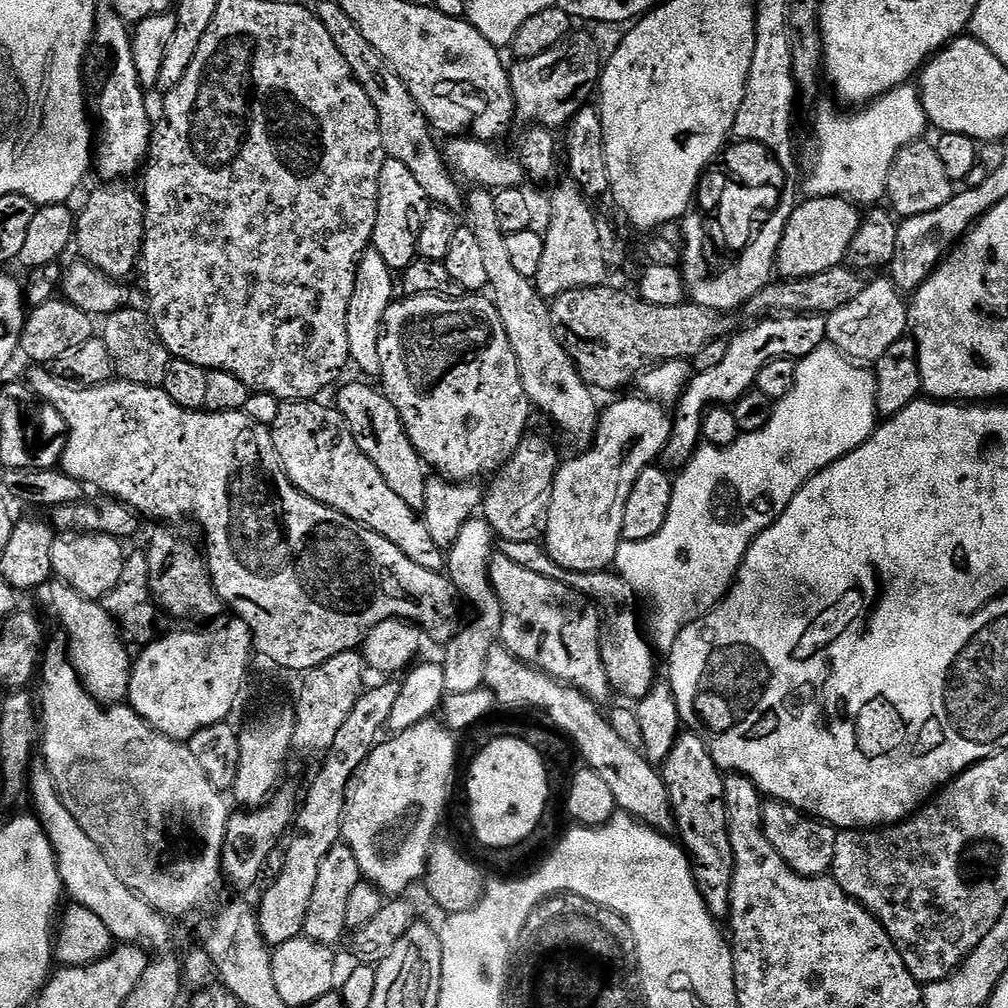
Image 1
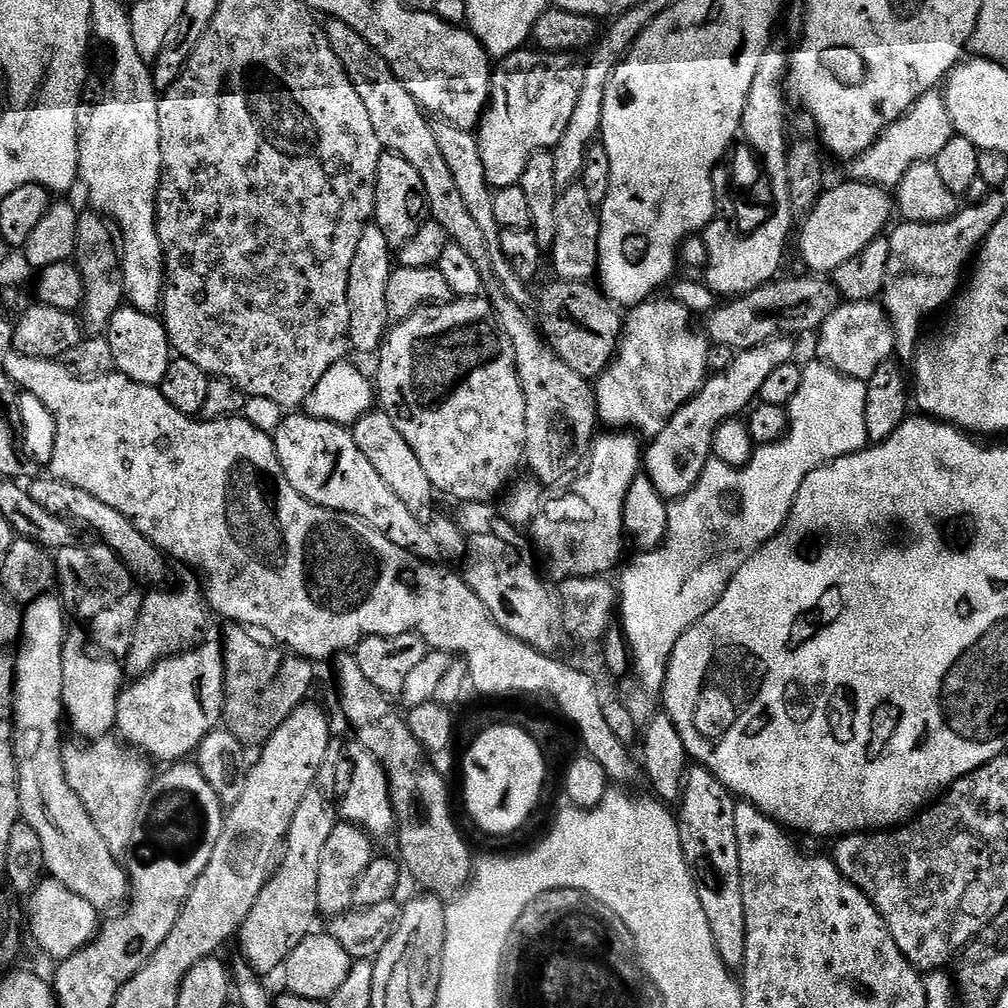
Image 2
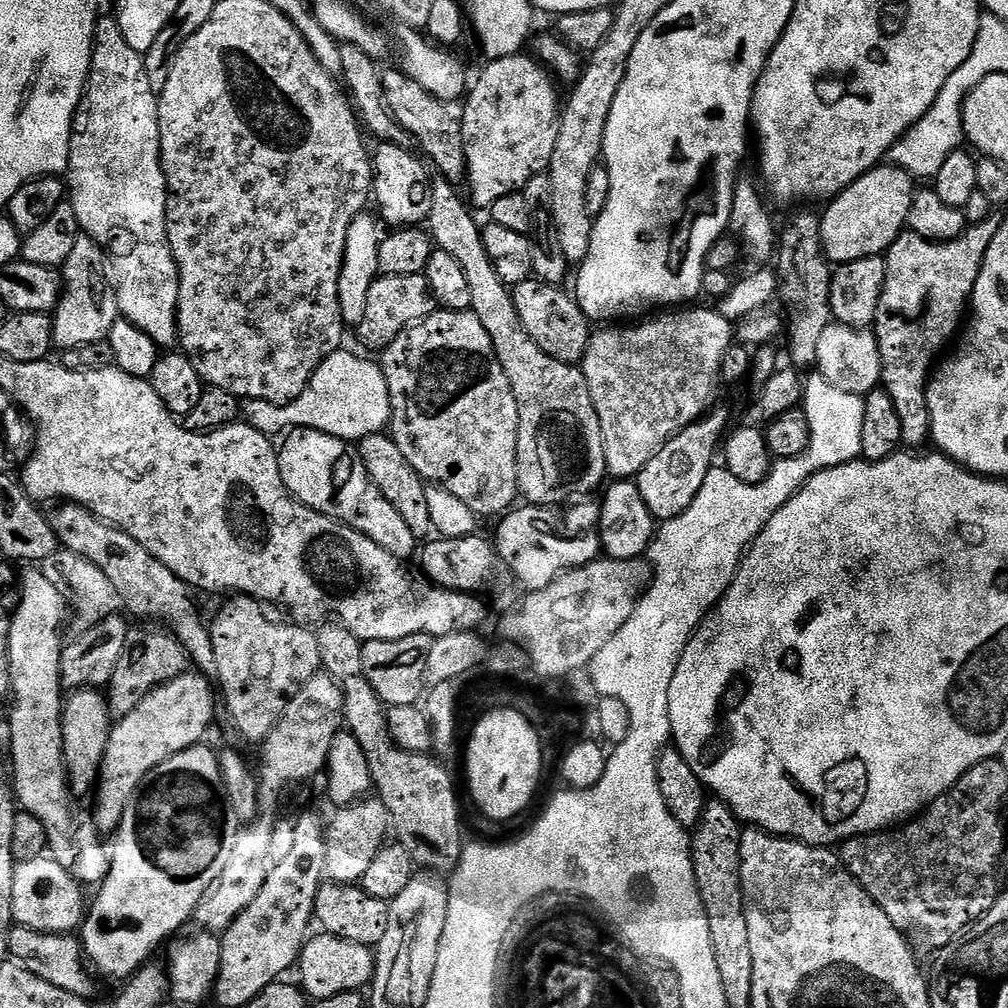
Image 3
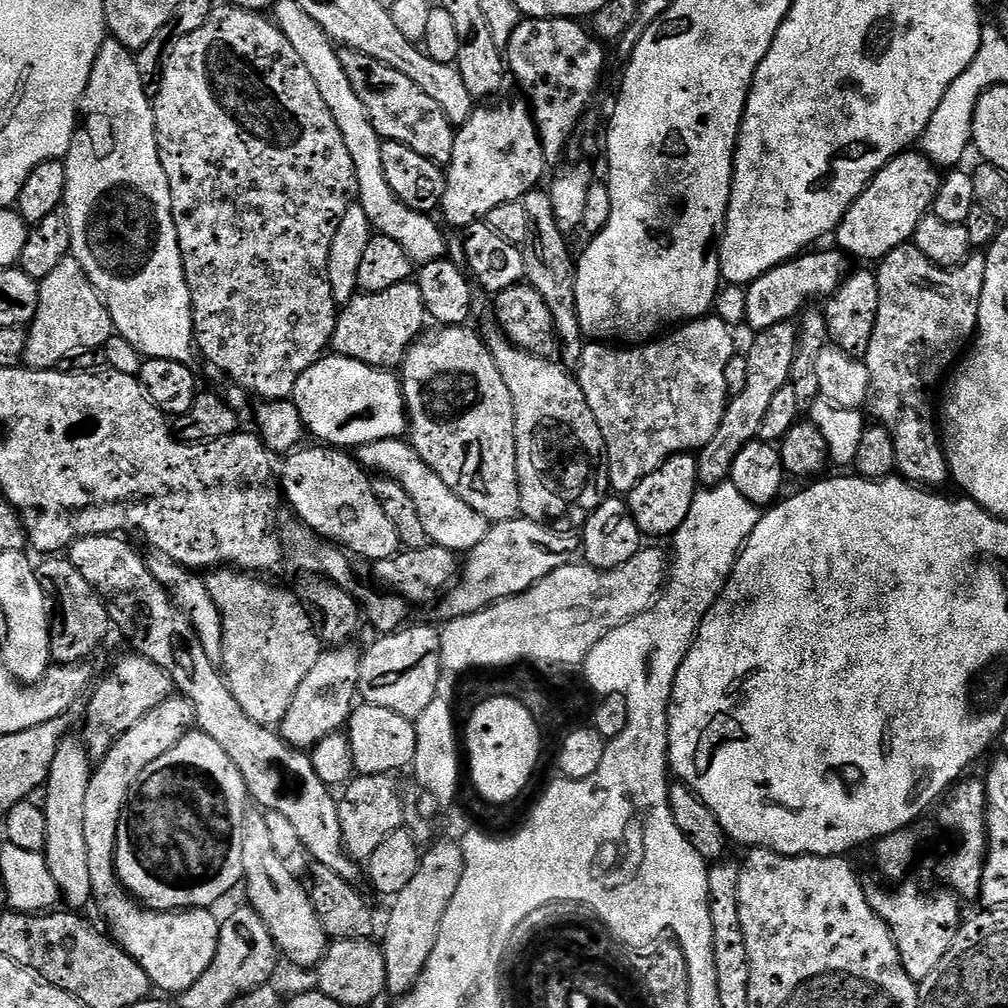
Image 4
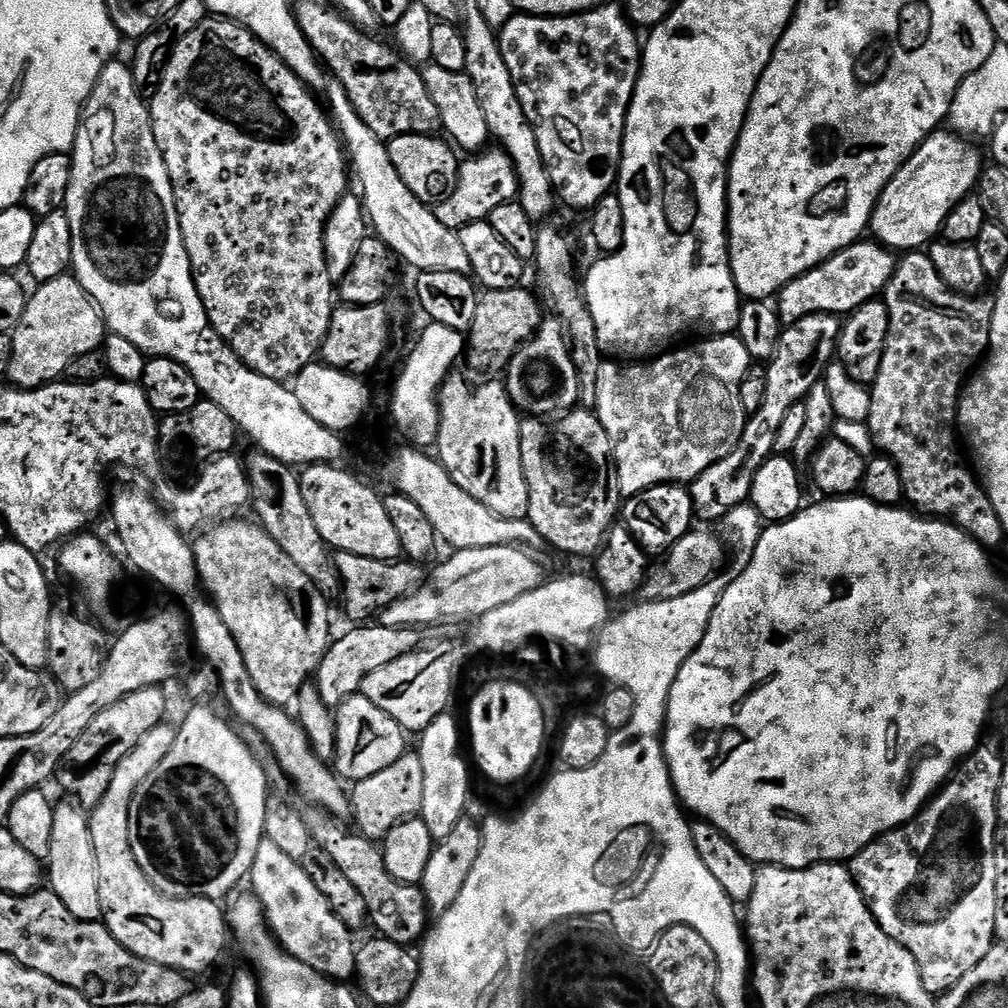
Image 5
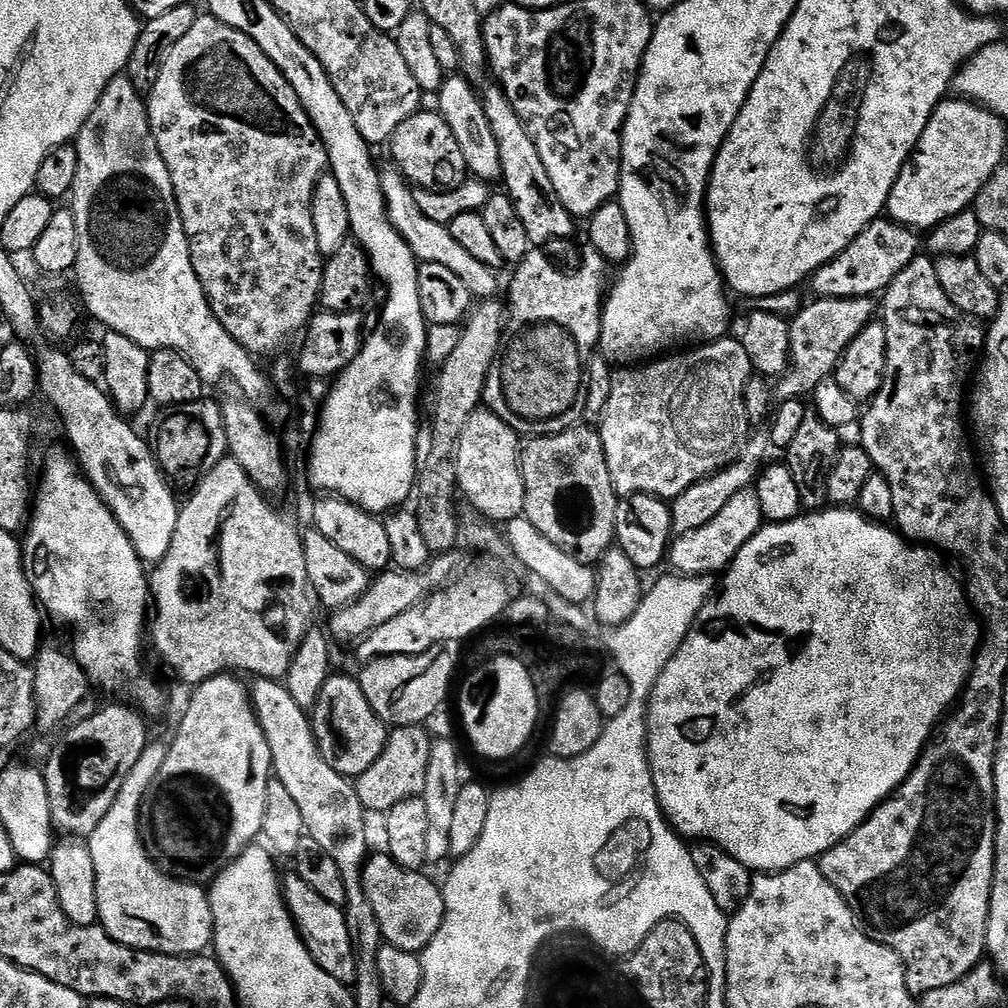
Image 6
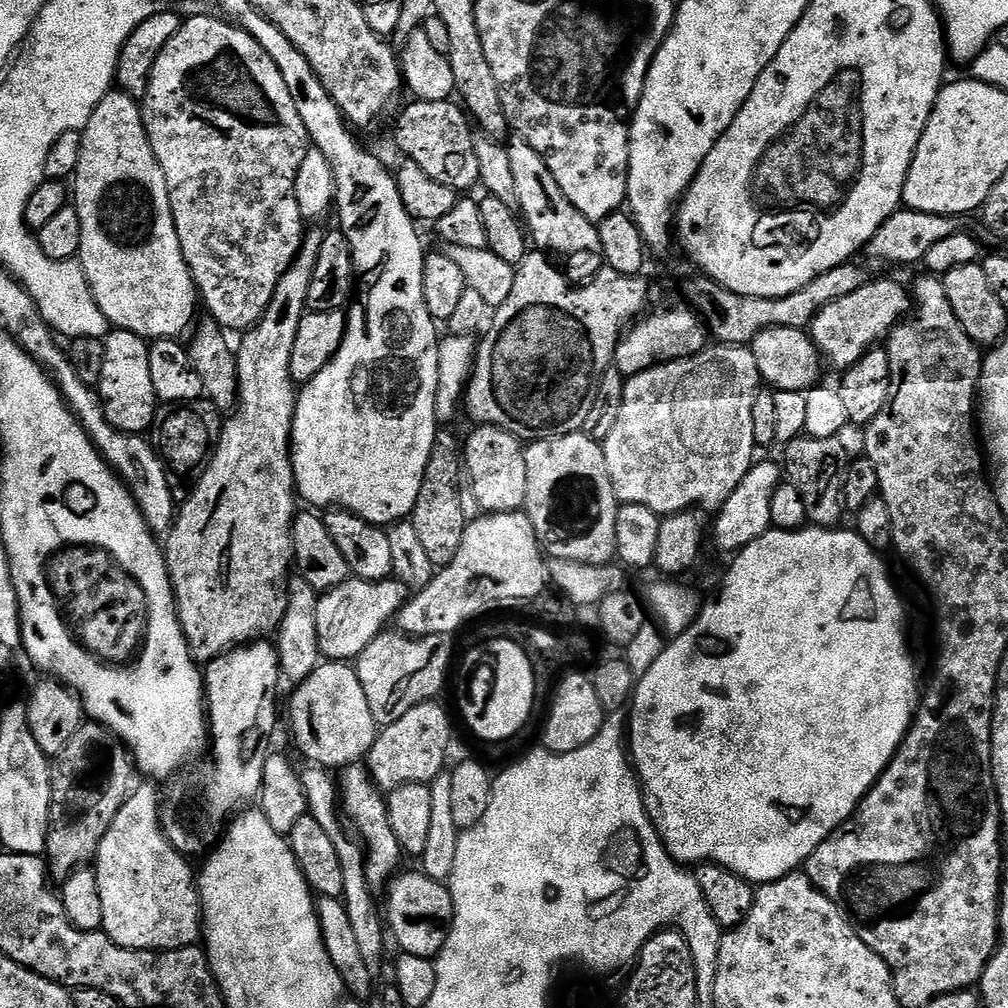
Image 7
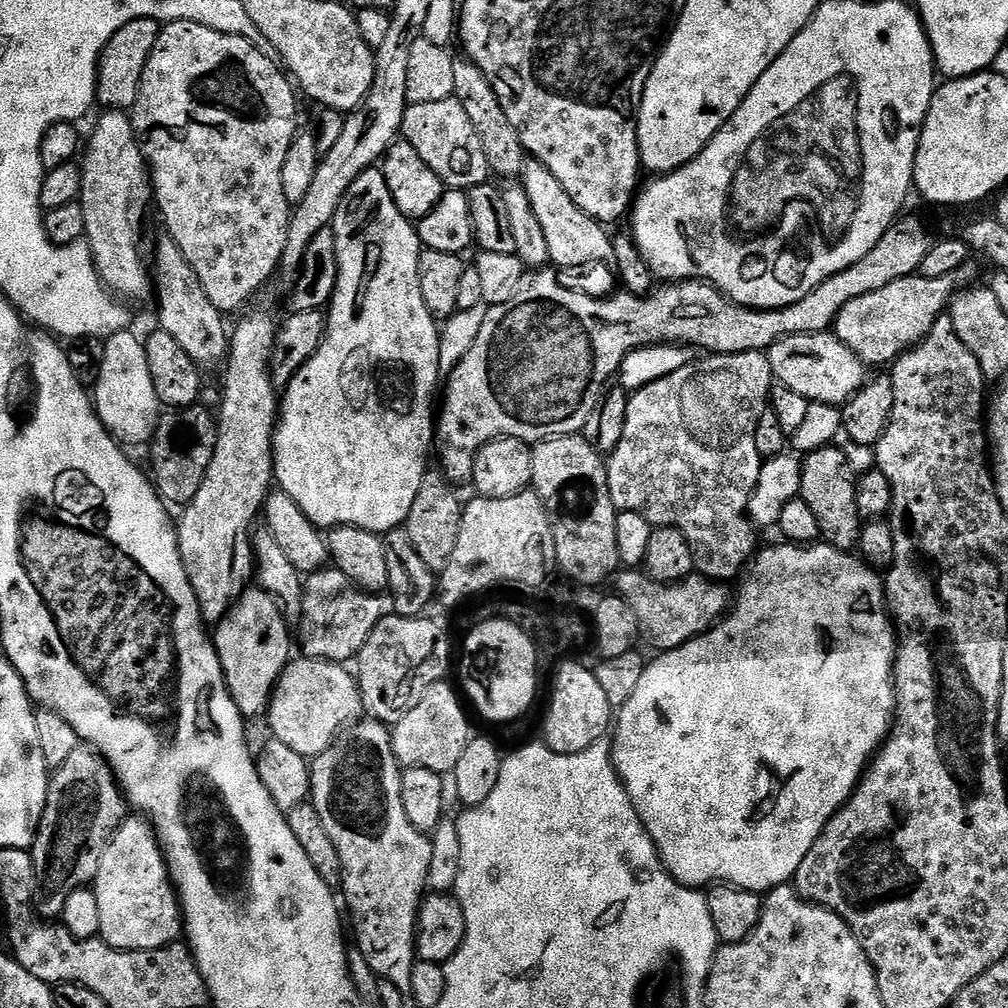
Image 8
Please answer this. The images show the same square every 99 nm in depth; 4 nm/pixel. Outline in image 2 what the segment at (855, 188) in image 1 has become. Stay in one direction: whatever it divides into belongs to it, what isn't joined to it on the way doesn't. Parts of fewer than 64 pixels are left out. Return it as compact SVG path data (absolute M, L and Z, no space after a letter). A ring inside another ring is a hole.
M936 90L922 94L905 116L895 120L861 156L851 161L851 179L876 184L885 190L895 189L913 166L935 161L953 135L952 119L943 95Z

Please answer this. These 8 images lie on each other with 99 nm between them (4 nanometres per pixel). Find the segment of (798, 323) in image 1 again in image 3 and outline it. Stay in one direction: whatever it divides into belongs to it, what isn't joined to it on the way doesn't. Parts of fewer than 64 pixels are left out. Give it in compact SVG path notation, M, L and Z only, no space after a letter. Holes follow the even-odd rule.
M719 406L713 407L695 424L686 426L677 436L670 438L670 442L666 442L666 446L662 446L662 450L658 450L658 454L654 454L650 462L646 462L646 466L640 471L639 476L635 477L634 482L640 488L649 513L655 519L657 516L657 521L674 519L688 509L694 498L698 498L698 490L702 490L702 482L706 482L709 472L714 467L712 459L715 456L717 459L718 449L729 431L727 428L727 410Z

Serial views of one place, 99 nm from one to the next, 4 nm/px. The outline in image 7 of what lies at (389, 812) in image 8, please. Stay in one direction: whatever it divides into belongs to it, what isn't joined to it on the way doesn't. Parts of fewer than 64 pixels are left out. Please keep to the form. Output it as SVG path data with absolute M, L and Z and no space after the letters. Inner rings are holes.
M360 762L348 765L339 773L338 792L343 815L346 817L347 823L358 833L359 839L366 849L368 883L373 886L387 885L388 881L397 875L398 869L401 867L399 864L402 849L398 838L394 838L394 830L390 830L388 802L385 793L376 787L367 767Z

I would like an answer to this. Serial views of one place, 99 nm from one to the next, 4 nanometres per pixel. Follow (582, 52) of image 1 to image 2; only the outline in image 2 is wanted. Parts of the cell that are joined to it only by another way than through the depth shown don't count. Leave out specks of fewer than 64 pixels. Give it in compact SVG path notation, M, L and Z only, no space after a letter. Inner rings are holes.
M521 50L505 56L495 65L492 74L492 94L488 97L484 119L478 125L476 145L482 158L482 166L486 170L488 185L493 190L517 187L531 156L555 148L562 134L566 134L566 126L570 126L574 106L578 106L578 94L584 82L581 61L579 64L575 60L577 57L567 52L528 51Z

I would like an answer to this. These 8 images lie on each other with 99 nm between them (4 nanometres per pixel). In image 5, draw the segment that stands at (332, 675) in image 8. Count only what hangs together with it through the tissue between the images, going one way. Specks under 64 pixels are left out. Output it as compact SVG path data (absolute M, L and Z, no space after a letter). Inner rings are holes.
M363 694L348 696L335 709L336 752L334 771L341 781L355 782L362 778L370 778L370 774L378 774L378 770L386 770L386 766L404 756L406 733L404 727L386 710L378 710L370 698Z

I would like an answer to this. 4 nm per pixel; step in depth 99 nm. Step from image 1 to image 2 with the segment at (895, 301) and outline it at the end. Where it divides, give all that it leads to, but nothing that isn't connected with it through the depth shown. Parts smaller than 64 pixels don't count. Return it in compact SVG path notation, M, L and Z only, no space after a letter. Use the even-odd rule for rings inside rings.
M857 300L855 302L841 303L830 318L818 330L820 336L820 356L823 363L834 370L838 370L851 380L867 382L882 366L882 362L893 359L896 351L896 339L892 333L892 324L883 311L872 313L873 301Z

